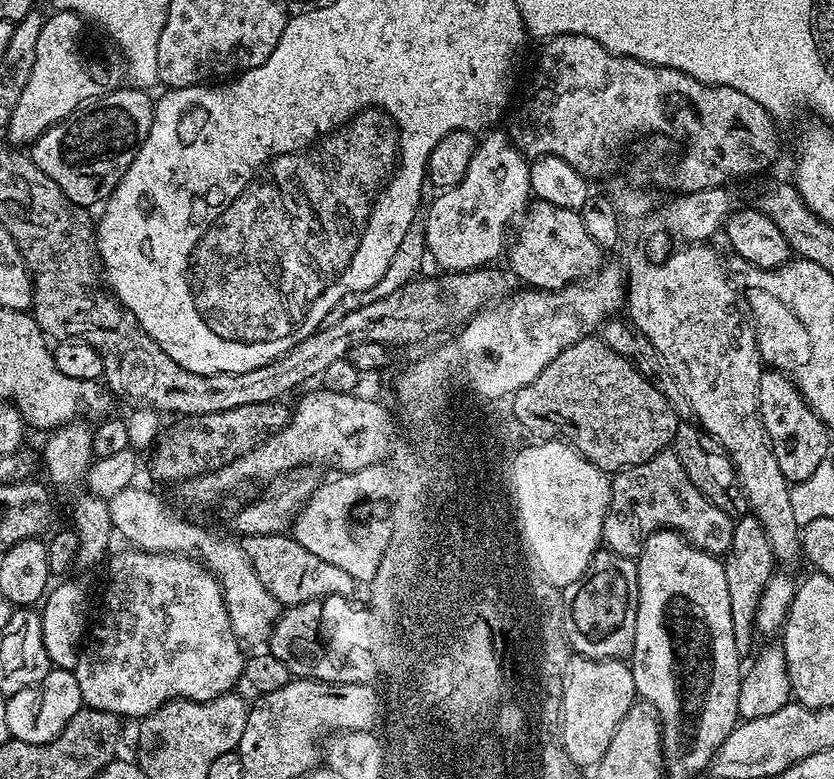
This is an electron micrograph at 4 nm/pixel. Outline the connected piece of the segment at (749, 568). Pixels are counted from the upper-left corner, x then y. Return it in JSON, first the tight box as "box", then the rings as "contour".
{"box":[723,514,774,654],"contour":[[[745,514],[734,523],[734,538],[730,550],[723,557],[726,586],[730,586],[730,618],[734,622],[736,649],[741,654],[747,653],[756,632],[756,611],[762,598],[762,590],[769,577],[774,574],[774,557],[770,550],[770,538],[762,530],[755,516]]]}

